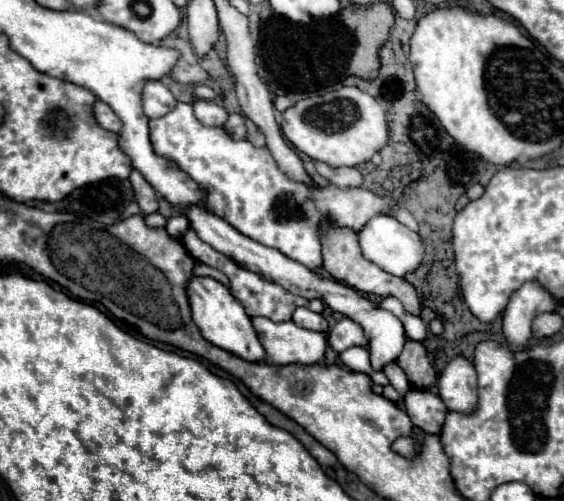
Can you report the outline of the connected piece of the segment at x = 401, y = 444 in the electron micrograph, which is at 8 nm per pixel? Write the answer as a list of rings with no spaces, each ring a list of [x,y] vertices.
[[[414,427],[412,435],[408,437],[398,437],[392,443],[392,451],[396,451],[398,455],[406,457],[406,459],[414,459],[420,453],[420,443],[424,439],[424,431],[420,427]]]

